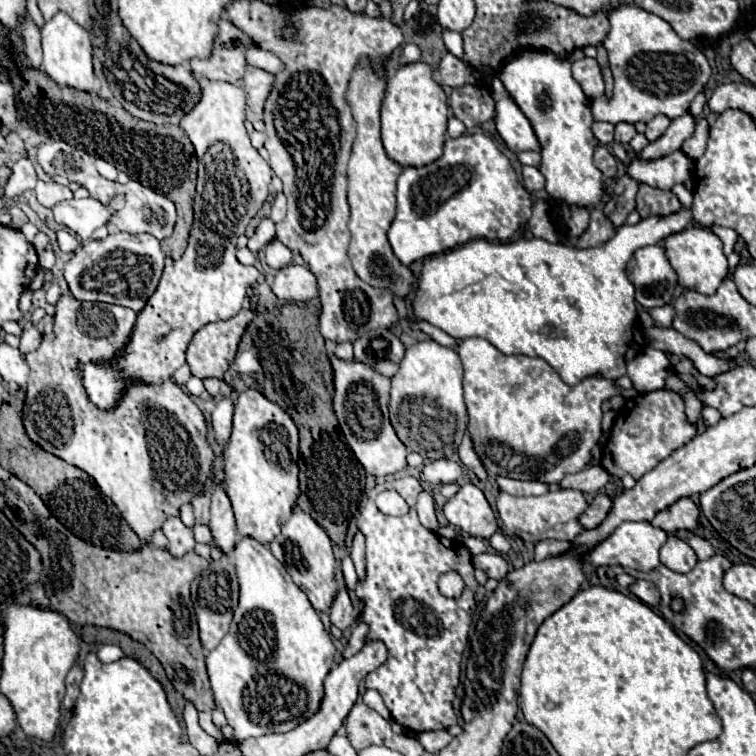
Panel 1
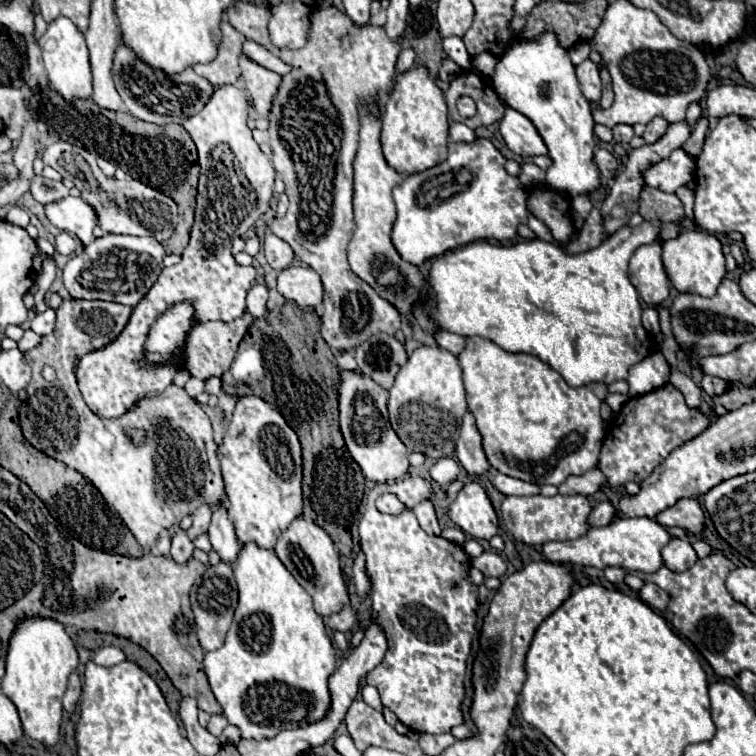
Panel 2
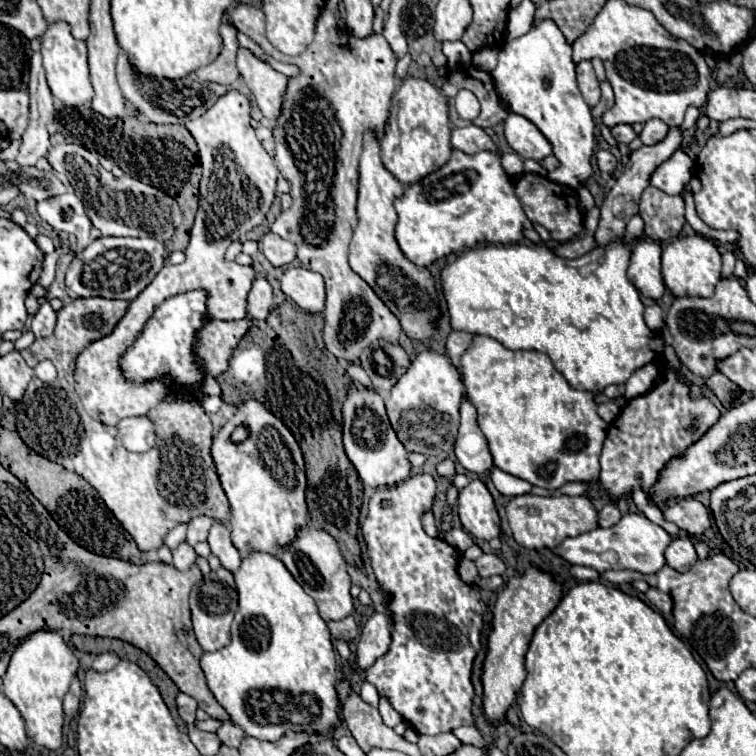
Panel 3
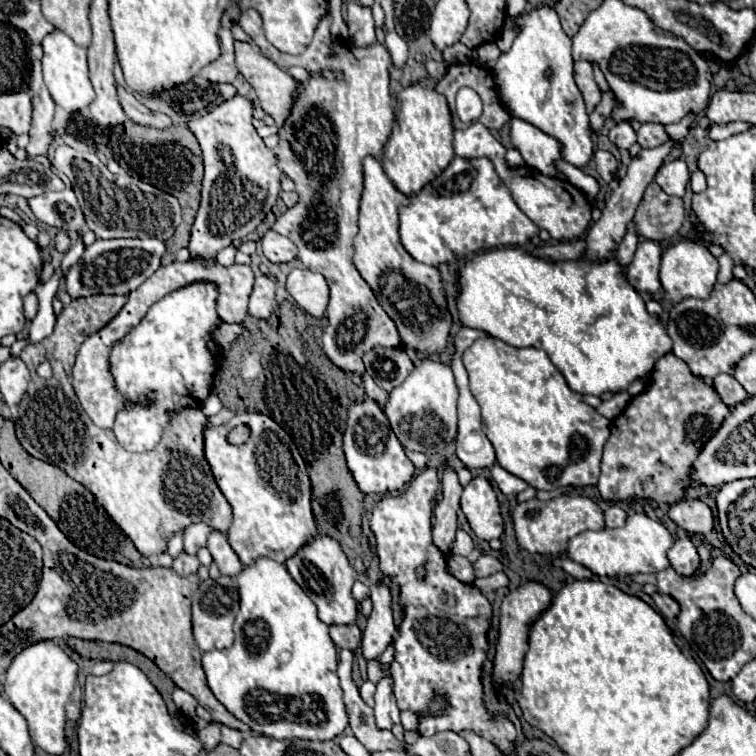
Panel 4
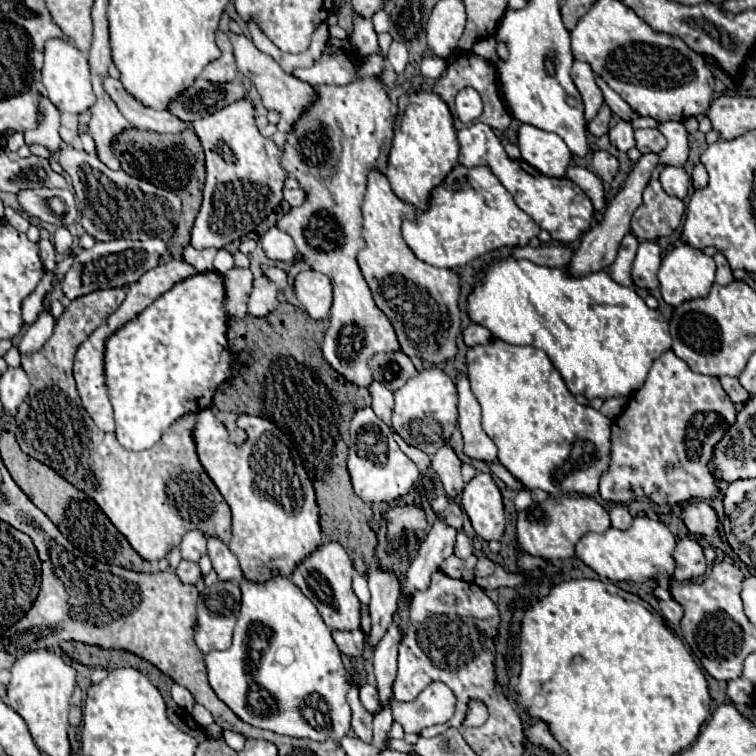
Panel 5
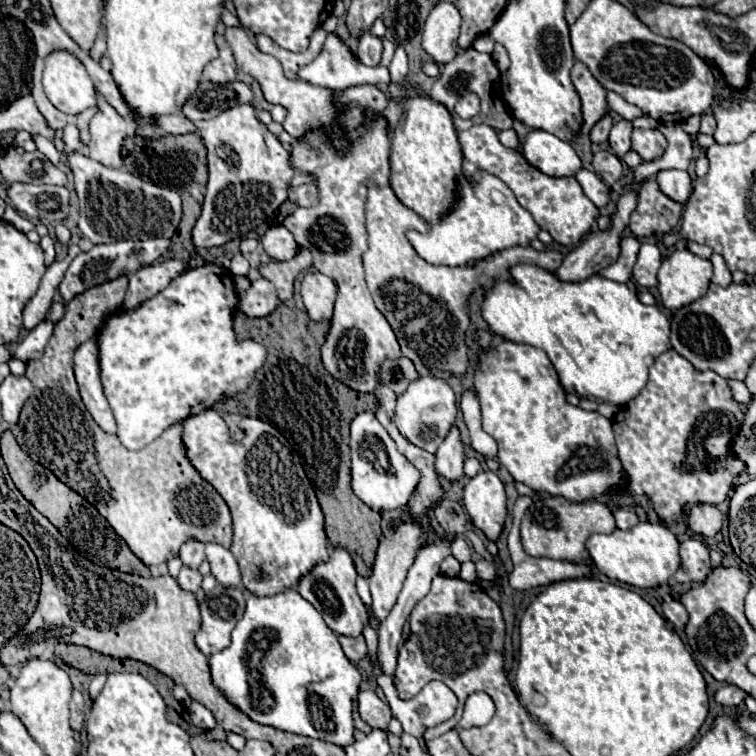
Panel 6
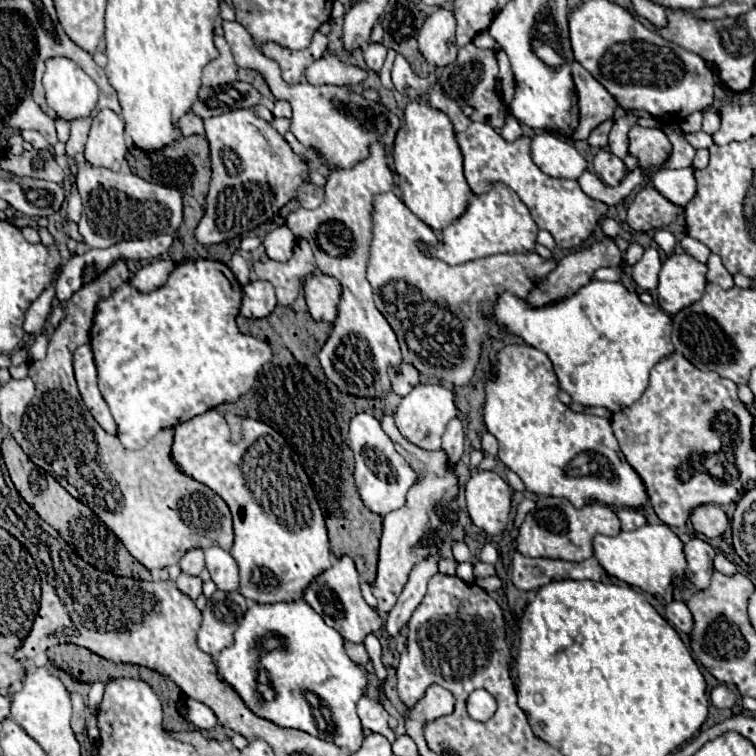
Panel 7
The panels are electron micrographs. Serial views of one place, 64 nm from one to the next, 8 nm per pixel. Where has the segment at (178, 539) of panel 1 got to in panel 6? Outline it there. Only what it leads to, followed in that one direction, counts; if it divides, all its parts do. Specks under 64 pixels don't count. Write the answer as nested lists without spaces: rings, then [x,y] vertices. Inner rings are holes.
[[[182,566],[180,574],[178,574],[178,584],[188,590],[188,592],[196,592],[200,588],[200,582],[202,582],[202,576],[196,568],[188,568],[188,566]]]

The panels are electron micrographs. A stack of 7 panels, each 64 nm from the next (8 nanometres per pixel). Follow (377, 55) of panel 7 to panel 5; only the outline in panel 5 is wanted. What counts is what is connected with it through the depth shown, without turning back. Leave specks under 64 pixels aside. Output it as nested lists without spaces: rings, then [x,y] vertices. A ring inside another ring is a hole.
[[[352,12],[352,34],[350,34],[350,42],[354,46],[354,50],[360,56],[368,56],[372,52],[378,52],[378,38],[372,26],[370,18],[364,18],[356,12]]]

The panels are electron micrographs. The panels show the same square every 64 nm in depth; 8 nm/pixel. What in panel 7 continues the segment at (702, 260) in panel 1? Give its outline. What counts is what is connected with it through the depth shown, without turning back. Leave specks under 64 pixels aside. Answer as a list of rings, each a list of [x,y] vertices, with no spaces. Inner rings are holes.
[[[686,252],[672,254],[666,258],[660,270],[658,304],[668,314],[676,314],[688,304],[700,300],[706,288],[708,266],[698,262]]]

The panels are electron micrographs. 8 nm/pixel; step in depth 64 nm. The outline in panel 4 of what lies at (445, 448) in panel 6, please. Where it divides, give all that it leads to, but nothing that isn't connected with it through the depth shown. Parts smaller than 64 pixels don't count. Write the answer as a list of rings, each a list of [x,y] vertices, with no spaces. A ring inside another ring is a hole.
[[[446,464],[442,466],[442,488],[444,488],[444,500],[436,504],[434,508],[434,526],[432,526],[432,540],[434,544],[444,550],[450,552],[450,544],[454,540],[454,534],[458,530],[458,522],[456,522],[456,512],[460,510],[460,494],[462,494],[462,486],[458,482],[458,476],[452,468],[448,468]]]

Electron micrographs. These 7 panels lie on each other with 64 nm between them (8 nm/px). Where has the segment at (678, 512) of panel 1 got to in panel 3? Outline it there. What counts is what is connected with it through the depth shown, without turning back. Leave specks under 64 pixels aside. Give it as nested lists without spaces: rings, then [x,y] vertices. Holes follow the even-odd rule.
[[[680,498],[670,502],[664,510],[664,518],[692,536],[698,536],[710,528],[710,510],[694,498]]]

